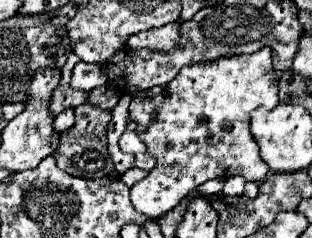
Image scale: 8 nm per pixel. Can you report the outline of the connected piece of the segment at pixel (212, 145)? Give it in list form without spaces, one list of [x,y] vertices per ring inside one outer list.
[[[261,48],[255,54],[223,56],[217,60],[185,66],[167,86],[137,92],[131,100],[129,116],[137,120],[137,134],[145,142],[147,152],[157,160],[157,168],[149,172],[147,178],[131,186],[133,206],[147,218],[157,218],[175,208],[185,196],[189,196],[189,192],[211,178],[225,180],[229,176],[243,176],[249,182],[261,184],[269,174],[269,166],[259,156],[259,148],[249,130],[249,122],[255,108],[275,108],[279,104],[277,82],[279,78],[271,64],[271,48]]]

